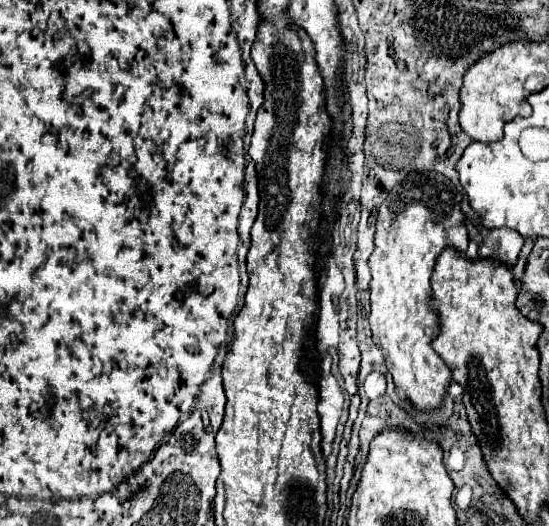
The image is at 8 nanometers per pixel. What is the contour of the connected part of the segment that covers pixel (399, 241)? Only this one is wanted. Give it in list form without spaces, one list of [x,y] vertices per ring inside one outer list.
[[[411,171],[399,185],[393,187],[393,191],[387,197],[387,203],[379,207],[375,249],[369,257],[369,269],[373,275],[369,283],[369,291],[371,291],[369,325],[375,343],[381,347],[385,355],[385,365],[393,375],[397,391],[405,393],[411,399],[411,403],[423,411],[439,407],[445,395],[445,387],[451,383],[449,367],[431,347],[431,341],[439,333],[439,319],[437,313],[431,309],[429,299],[431,299],[431,273],[439,253],[449,247],[461,255],[465,255],[467,251],[467,227],[463,221],[465,217],[459,207],[455,185],[437,171],[427,171],[427,173]]]

